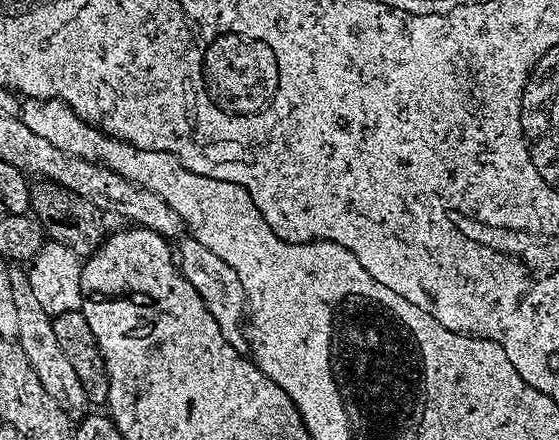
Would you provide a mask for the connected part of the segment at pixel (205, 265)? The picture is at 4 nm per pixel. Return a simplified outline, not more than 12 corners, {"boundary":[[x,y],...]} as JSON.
{"boundary":[[191,234],[178,267],[224,337],[246,344],[238,274]]}

